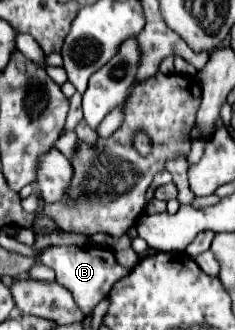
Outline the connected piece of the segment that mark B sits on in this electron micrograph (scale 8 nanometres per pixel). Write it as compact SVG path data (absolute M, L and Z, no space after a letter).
M56 246L56 248L44 248L36 250L38 264L44 264L56 272L56 280L60 286L68 288L76 300L76 304L82 308L84 314L88 314L108 292L110 288L128 274L126 268L122 268L116 258L114 250L102 250L96 246L80 248L80 246Z

